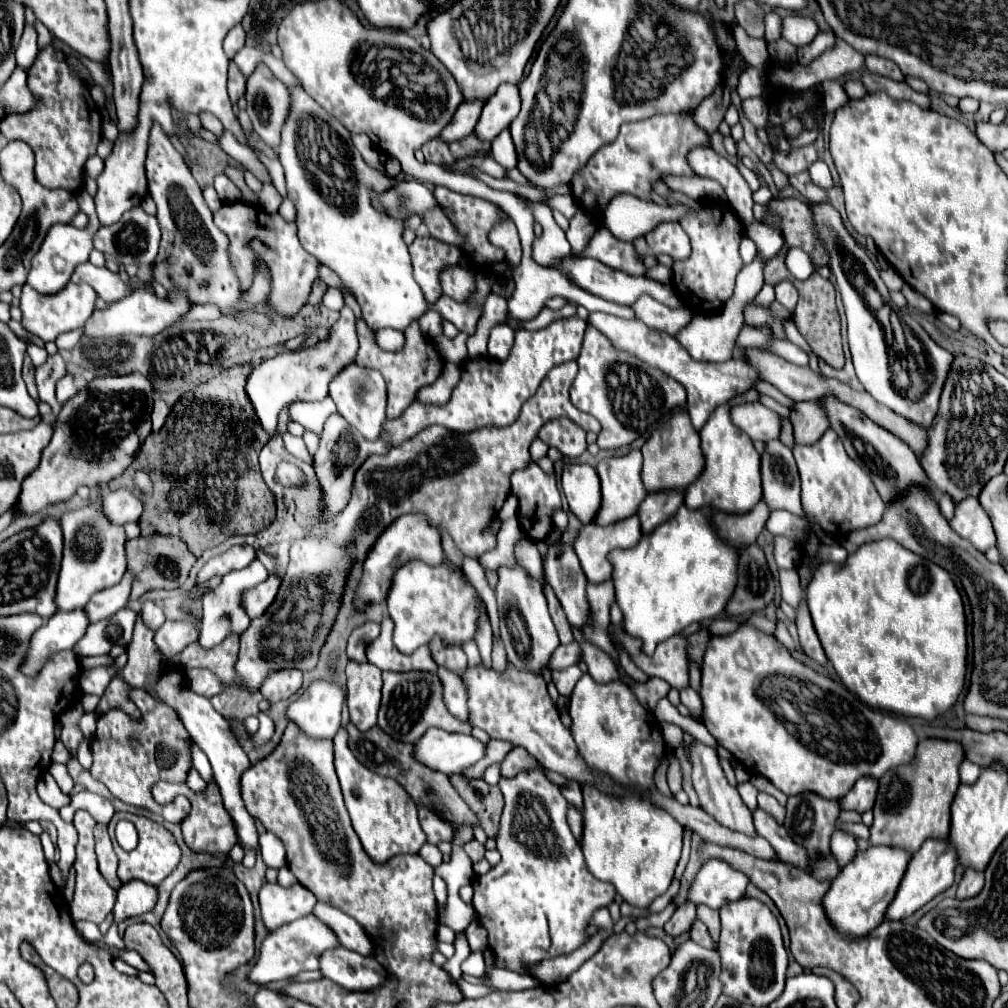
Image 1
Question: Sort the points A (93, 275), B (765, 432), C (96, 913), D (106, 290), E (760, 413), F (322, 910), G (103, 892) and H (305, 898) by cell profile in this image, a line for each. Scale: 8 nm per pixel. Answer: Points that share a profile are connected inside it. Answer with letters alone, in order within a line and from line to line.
A D
B E
C G
F
H

